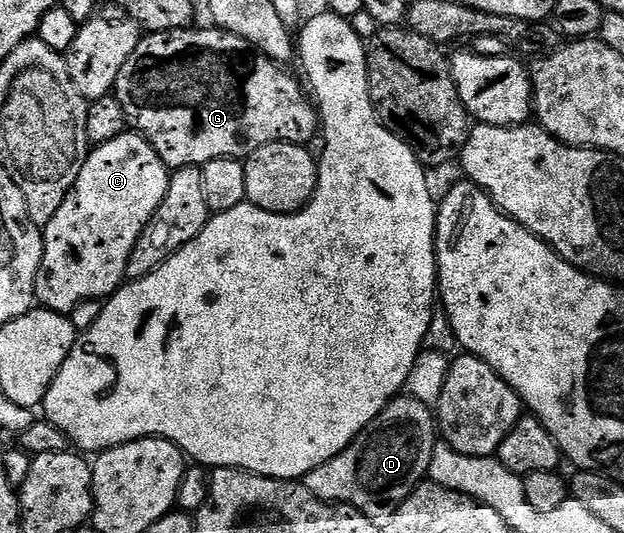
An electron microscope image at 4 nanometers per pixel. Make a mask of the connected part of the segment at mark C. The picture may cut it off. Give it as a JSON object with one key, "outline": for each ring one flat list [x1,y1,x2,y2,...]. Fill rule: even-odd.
{"outline":[[136,132,120,134,115,140,90,149,79,172,79,180,75,180,59,212,55,212,43,228,45,247,35,280,36,301,48,310,69,316,79,304,108,299,109,295,120,290,126,281,127,260,155,208,163,204,170,177,170,167,157,155,155,148,151,148,148,140]]}

